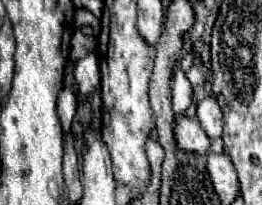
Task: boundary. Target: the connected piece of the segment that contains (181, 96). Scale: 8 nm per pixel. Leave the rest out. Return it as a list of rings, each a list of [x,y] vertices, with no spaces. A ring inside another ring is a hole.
[[[182,68],[174,70],[174,84],[172,84],[172,110],[176,114],[184,114],[186,108],[192,104],[192,84],[182,72]]]

